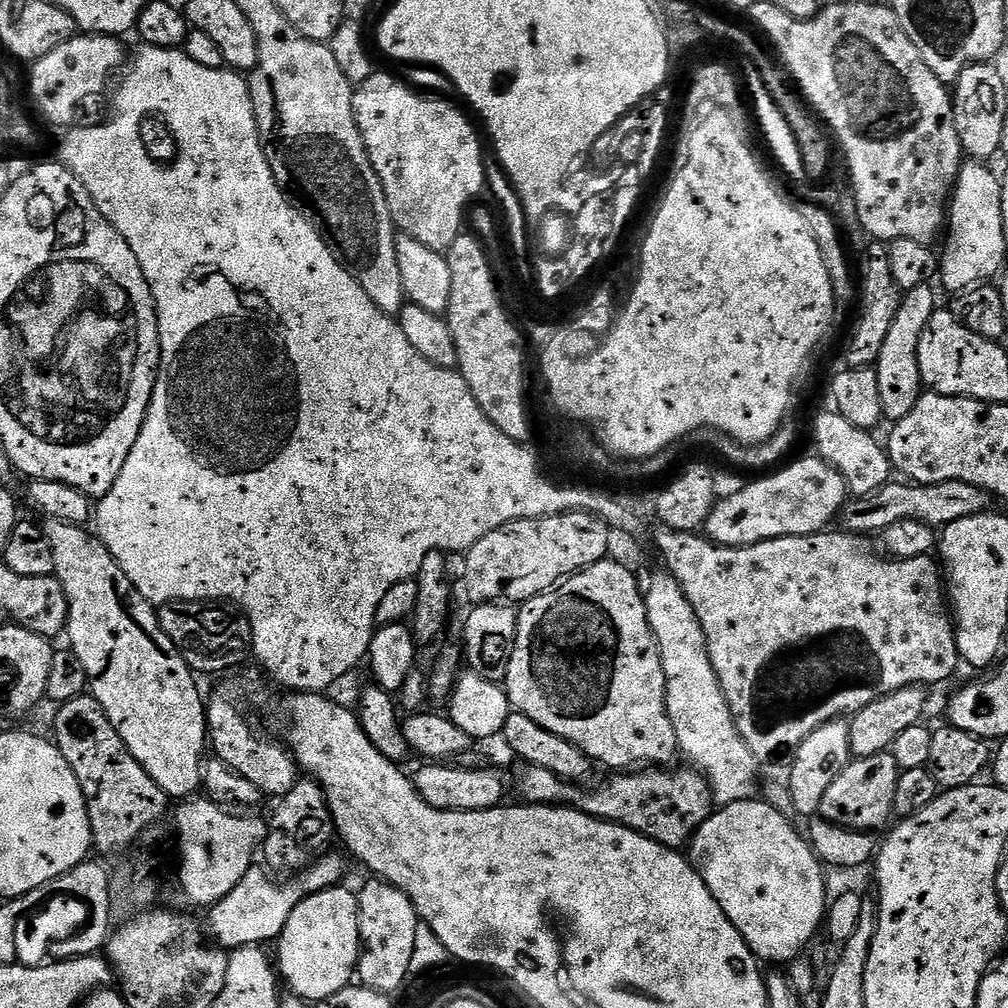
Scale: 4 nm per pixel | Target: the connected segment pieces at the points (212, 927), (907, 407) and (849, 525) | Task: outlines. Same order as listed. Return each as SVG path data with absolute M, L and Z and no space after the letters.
M325 854L319 857L303 872L295 873L291 878L285 879L288 880L285 884L271 880L271 878L276 878L269 875L263 867L254 866L242 878L242 882L238 882L238 886L234 886L234 890L230 890L230 894L226 894L226 898L222 898L217 904L213 904L207 909L207 935L209 932L213 936L211 939L221 949L224 947L224 950L251 944L264 946L267 945L267 940L279 941L290 914L307 896L312 896L316 892L325 892L327 888L335 888L343 881L340 879L344 876L344 860L340 856L332 855Z
M923 284L914 290L903 293L898 314L894 314L894 323L886 333L886 342L882 354L878 354L876 377L878 378L878 398L882 398L884 420L895 422L906 418L922 394L920 367L918 366L918 346L930 318L938 311L936 292L932 284Z
M889 482L865 496L857 496L845 503L839 517L843 531L857 534L883 533L885 528L894 526L894 522L917 520L927 524L933 530L943 529L950 522L958 522L958 518L983 516L989 511L989 493L978 486L970 486L966 482L942 482L941 484L914 484Z

